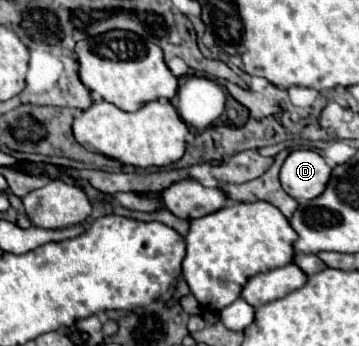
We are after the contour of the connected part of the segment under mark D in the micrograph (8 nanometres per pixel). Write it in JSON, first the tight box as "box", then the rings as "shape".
{"box":[281,149,331,199],"shape":[[[311,149],[291,151],[281,165],[281,185],[293,199],[313,199],[323,193],[331,175],[325,157]]]}

